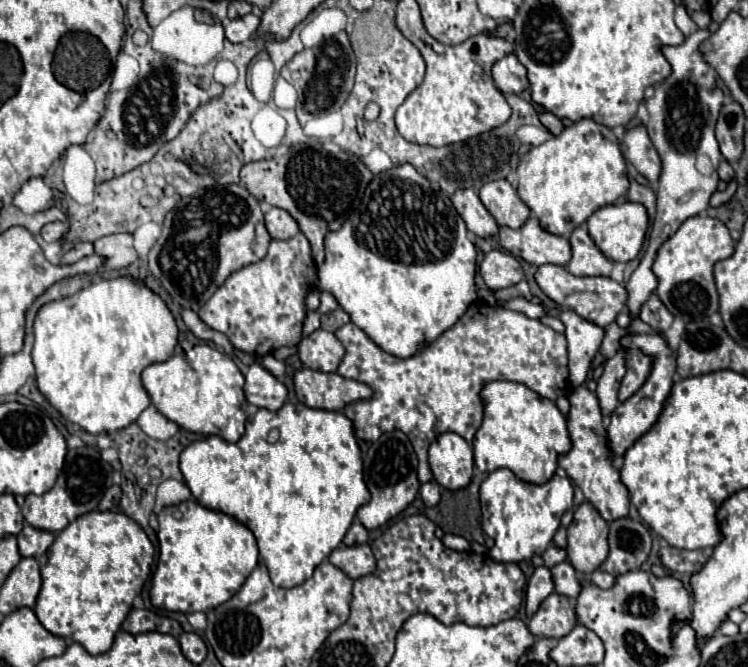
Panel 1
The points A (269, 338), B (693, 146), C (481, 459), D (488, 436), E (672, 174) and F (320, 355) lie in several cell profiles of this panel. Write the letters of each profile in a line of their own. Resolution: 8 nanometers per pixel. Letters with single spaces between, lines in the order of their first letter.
A
B E
C D
F

